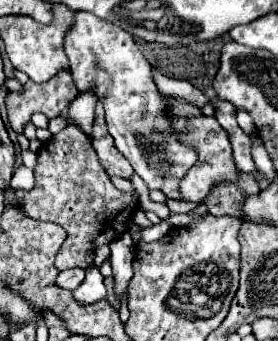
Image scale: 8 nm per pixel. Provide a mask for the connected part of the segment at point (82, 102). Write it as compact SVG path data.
M93 88L79 92L71 102L67 110L67 120L71 120L85 136L91 138L93 122L95 122L95 104L97 104L97 94Z

